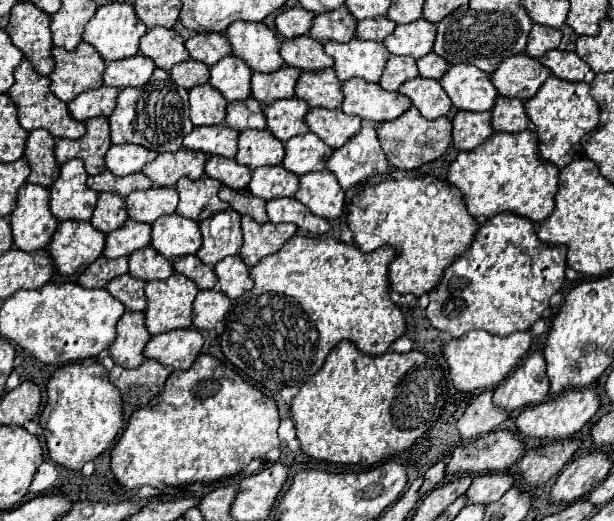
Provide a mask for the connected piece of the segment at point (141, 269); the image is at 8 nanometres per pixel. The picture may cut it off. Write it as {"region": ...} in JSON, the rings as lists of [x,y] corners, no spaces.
{"region":[[[147,246],[129,256],[129,274],[141,278],[143,282],[165,280],[173,274],[173,268],[165,256],[155,252],[155,248]]]}

